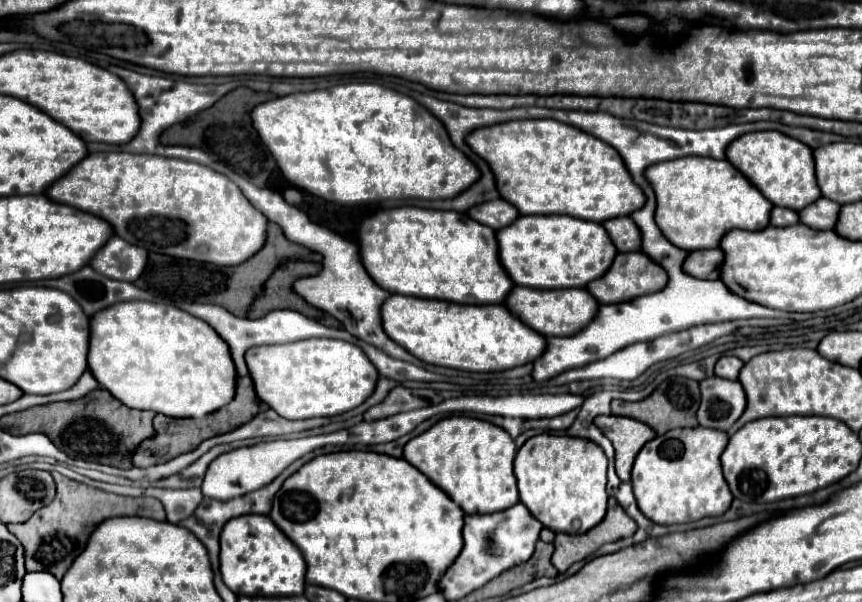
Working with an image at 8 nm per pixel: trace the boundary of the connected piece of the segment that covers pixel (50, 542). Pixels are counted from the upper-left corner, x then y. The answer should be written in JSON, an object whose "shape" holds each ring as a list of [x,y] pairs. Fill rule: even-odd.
{"shape":[[[53,472],[53,478],[57,484],[55,500],[49,506],[37,510],[27,522],[7,526],[21,540],[25,548],[25,568],[29,572],[43,570],[43,572],[51,572],[57,580],[61,580],[67,568],[73,564],[73,560],[85,550],[87,540],[93,534],[95,526],[107,518],[149,516],[159,522],[165,520],[165,508],[157,498],[129,498],[129,496],[109,494],[103,490],[95,490],[87,484],[69,480],[59,472]]]}

